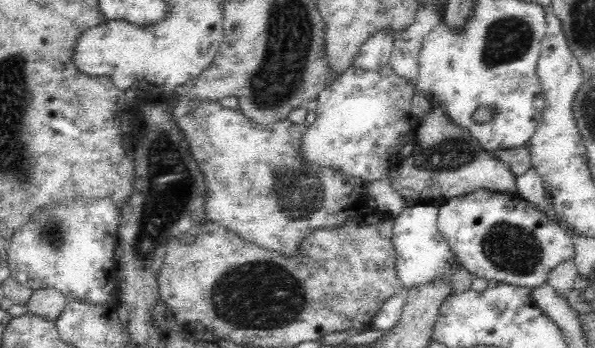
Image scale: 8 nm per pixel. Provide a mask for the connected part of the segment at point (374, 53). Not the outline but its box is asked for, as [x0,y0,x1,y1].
[352,31,394,71]

